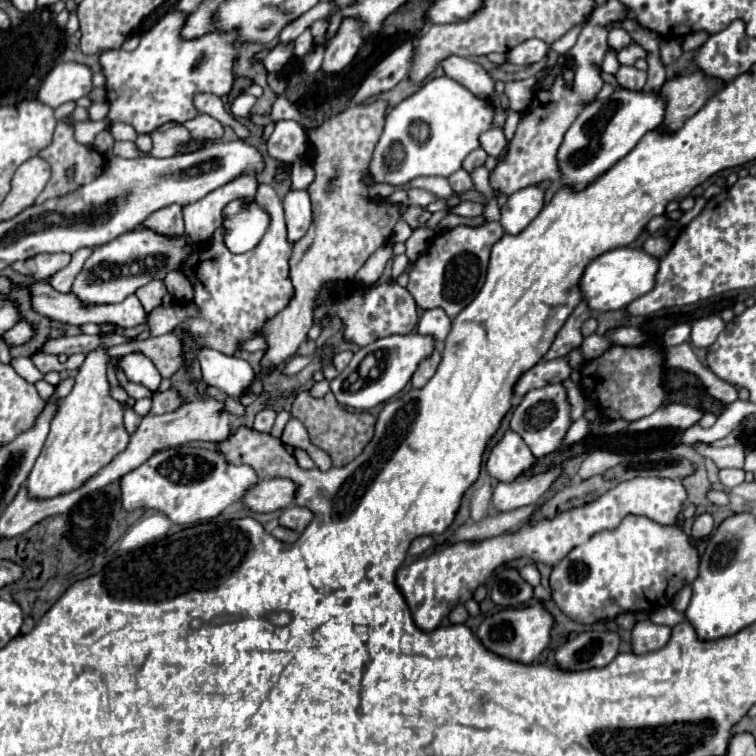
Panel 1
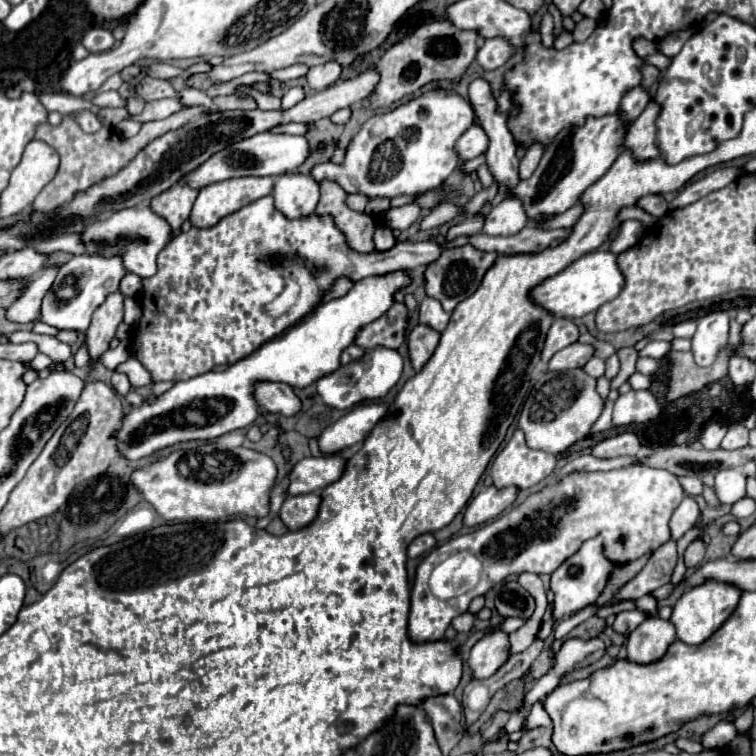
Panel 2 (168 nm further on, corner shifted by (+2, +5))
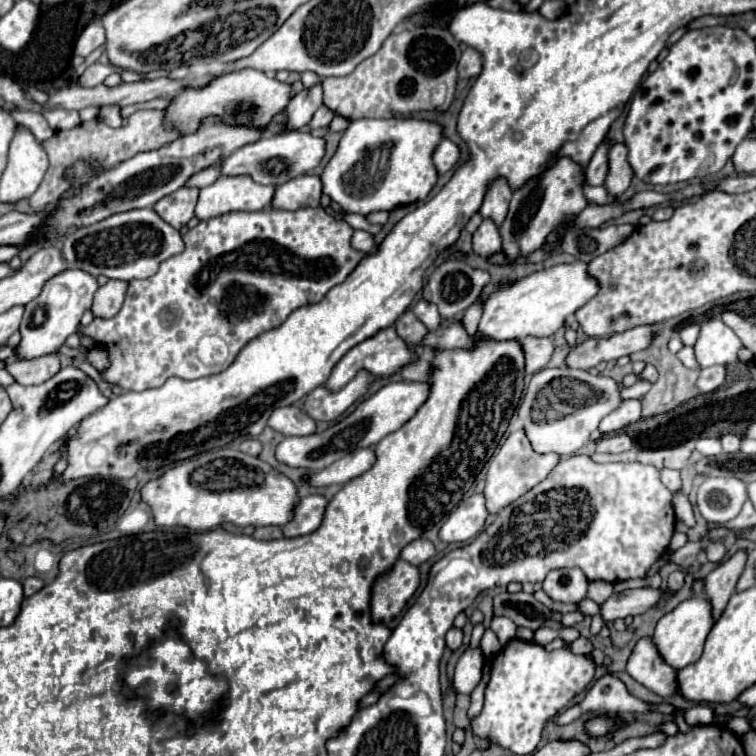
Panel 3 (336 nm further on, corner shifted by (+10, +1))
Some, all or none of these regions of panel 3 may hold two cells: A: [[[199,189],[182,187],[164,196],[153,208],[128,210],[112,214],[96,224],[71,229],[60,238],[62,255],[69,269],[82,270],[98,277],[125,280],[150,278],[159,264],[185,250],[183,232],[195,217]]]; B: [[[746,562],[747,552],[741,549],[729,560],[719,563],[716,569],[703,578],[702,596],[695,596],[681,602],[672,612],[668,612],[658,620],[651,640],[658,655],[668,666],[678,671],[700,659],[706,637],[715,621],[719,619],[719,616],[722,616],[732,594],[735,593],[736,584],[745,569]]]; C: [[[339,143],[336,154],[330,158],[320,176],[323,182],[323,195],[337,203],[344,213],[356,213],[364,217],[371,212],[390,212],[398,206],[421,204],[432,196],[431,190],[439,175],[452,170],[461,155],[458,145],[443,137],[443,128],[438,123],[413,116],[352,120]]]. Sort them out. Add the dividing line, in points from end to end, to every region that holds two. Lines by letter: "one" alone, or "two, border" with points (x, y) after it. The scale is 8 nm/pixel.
A: two, border (152, 209), (173, 227), (182, 232)
B: two, border (702, 596), (707, 599), (711, 608), (711, 616), (715, 620)
C: two, border (442, 136), (431, 153), (431, 162), (438, 175)

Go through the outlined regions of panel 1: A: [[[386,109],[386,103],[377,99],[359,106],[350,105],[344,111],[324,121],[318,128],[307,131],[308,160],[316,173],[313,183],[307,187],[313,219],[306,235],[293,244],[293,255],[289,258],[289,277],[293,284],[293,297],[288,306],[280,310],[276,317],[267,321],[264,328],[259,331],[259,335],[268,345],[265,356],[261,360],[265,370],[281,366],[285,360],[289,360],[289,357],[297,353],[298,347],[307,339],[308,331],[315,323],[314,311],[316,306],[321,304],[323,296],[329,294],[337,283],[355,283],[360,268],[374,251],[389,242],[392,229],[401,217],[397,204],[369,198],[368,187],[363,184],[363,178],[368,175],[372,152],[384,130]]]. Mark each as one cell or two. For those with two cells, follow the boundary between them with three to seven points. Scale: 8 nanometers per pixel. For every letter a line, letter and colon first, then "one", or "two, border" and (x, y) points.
A: one

